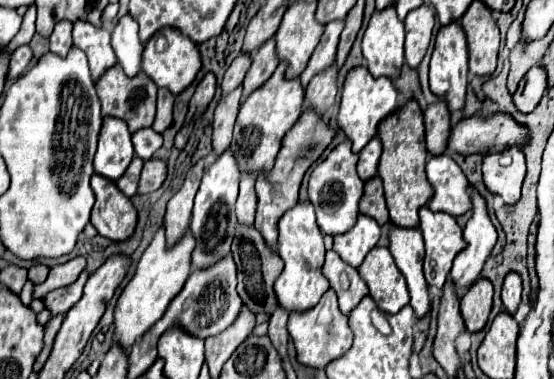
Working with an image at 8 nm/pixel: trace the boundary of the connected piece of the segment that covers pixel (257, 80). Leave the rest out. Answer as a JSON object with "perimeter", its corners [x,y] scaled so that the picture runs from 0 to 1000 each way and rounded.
{"perimeter":[[[484,103],[466,135],[455,145],[455,177],[440,203],[440,245],[437,261],[444,261],[458,235],[466,235],[473,219],[484,214],[484,203],[495,193],[502,177],[502,145],[498,145],[498,108]]]}

